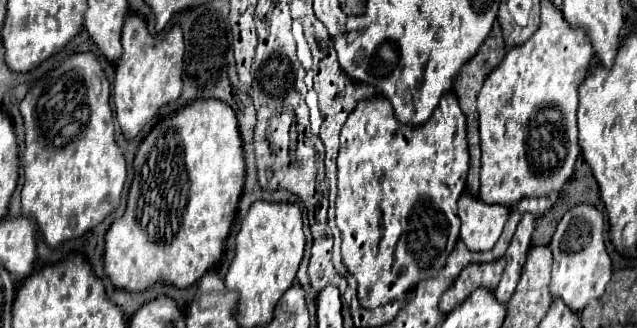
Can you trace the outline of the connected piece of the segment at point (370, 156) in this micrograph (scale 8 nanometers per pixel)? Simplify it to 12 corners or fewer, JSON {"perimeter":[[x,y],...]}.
{"perimeter":[[452,92],[340,134],[336,224],[362,308],[444,266],[466,190]]}

